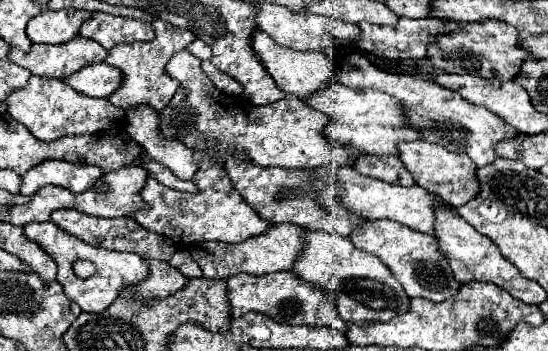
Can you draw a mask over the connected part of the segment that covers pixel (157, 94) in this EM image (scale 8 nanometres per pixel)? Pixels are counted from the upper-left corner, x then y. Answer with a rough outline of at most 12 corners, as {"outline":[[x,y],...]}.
{"outline":[[153,20],[153,42],[119,44],[107,64],[125,76],[107,98],[125,111],[149,104],[159,112],[179,82],[169,58],[195,34]]}

